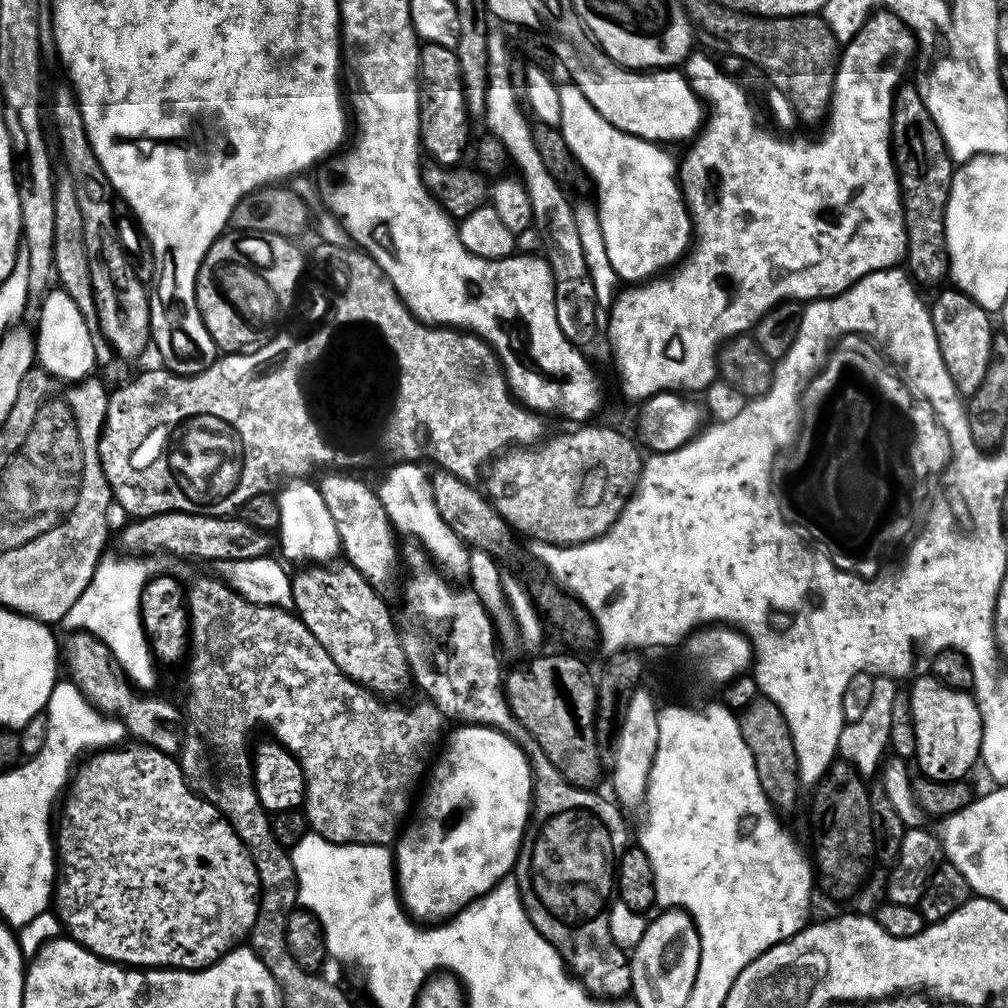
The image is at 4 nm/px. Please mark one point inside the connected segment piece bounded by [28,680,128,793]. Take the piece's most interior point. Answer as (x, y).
(71, 721)

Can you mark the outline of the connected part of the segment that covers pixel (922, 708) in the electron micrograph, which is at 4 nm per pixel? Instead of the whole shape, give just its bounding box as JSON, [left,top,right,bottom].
[910,674,983,784]

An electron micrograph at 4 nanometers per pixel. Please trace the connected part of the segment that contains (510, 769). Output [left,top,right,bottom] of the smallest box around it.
[394,726,534,922]

